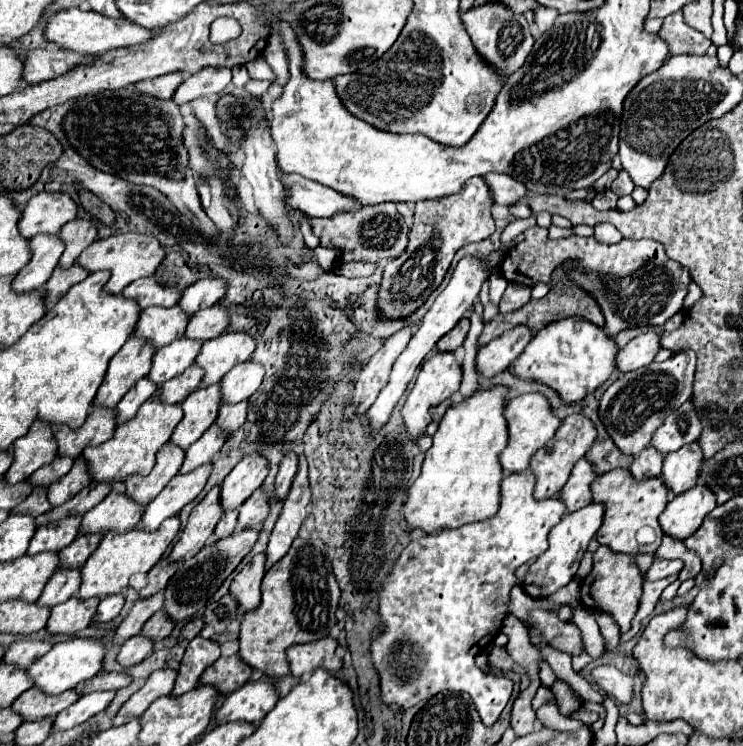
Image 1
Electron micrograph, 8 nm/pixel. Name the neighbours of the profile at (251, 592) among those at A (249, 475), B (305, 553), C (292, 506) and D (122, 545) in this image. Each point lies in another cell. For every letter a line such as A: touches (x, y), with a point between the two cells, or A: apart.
A: apart
B: touches (260, 596)
C: touches (266, 560)
D: apart

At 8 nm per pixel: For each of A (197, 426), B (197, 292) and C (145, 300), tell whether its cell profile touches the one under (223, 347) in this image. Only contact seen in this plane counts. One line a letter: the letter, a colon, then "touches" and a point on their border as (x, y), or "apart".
A: touches (209, 385)
B: apart
C: apart

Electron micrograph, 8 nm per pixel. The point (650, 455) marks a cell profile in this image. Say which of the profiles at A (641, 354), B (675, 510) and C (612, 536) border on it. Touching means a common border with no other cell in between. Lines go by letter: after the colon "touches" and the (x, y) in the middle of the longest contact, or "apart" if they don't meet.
A: apart
B: apart
C: touches (642, 478)

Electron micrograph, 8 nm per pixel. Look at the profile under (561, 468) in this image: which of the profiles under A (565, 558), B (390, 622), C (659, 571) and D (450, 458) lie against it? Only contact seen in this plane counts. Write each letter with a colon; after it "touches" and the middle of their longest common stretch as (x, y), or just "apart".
A: apart
B: touches (534, 487)
C: apart
D: apart

